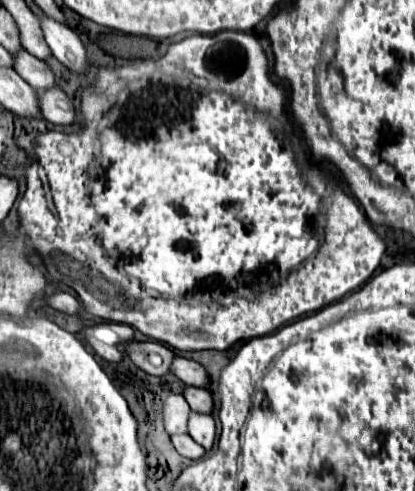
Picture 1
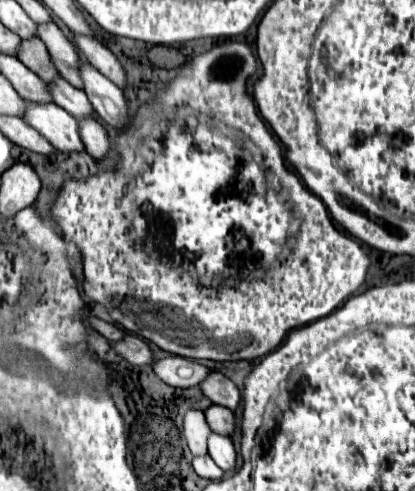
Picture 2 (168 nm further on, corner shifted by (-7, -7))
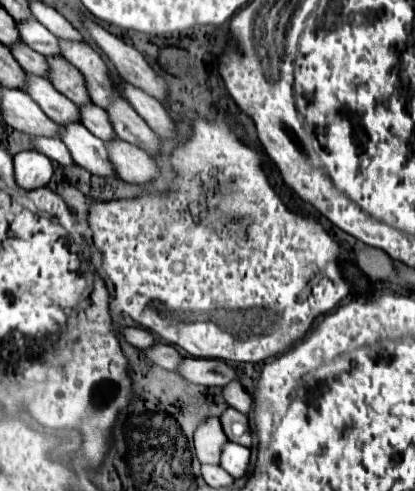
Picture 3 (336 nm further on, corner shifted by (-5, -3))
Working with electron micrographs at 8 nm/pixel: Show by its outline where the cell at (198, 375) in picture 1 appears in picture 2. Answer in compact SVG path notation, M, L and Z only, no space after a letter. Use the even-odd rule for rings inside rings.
M210 372L200 382L200 390L204 392L206 398L212 400L212 404L220 404L220 406L226 406L230 410L234 410L240 402L238 388L220 372Z

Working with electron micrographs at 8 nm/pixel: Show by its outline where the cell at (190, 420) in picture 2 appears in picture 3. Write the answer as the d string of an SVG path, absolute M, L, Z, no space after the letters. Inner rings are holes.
M210 418L198 426L194 434L196 454L202 464L220 464L218 456L222 454L222 444L228 444L228 438L222 430L218 418Z

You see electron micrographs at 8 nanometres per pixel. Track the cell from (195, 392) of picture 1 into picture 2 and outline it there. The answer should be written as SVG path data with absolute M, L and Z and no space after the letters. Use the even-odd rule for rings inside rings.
M212 404L204 410L204 416L206 416L206 424L216 434L228 436L234 430L234 414L232 414L232 410L228 410L224 406Z

